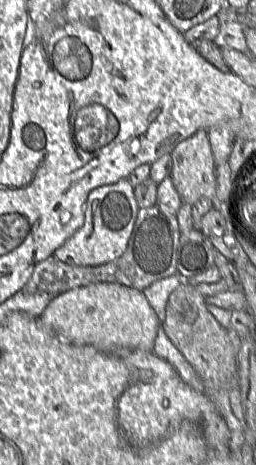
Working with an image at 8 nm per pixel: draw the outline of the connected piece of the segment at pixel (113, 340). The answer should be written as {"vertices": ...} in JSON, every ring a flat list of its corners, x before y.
{"vertices":[[109,282,76,287,53,297,36,319,67,343,91,345,106,352,118,349,153,352,161,324,142,291]]}

